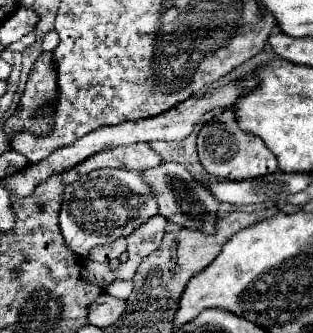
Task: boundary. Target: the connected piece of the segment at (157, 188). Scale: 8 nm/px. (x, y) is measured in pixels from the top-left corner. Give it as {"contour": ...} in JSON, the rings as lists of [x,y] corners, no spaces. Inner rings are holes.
{"contour":[[[161,163],[157,167],[145,169],[139,173],[151,187],[151,195],[155,197],[159,205],[159,215],[167,217],[169,221],[189,227],[189,229],[205,229],[207,233],[213,231],[215,221],[217,221],[217,209],[219,201],[213,197],[213,193],[201,185],[193,175],[179,163]]]}

